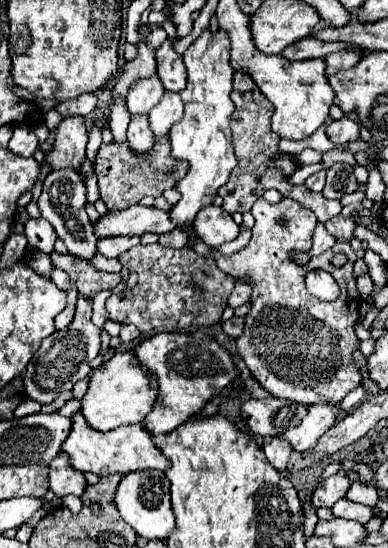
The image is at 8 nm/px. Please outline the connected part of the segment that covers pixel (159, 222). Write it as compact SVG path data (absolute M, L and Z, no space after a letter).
M142 204L133 205L125 210L108 210L104 216L100 216L98 222L94 222L96 238L108 238L108 236L130 236L130 234L144 234L144 232L156 232L164 234L172 230L174 224L168 218L168 212L158 210L154 206L146 208Z

